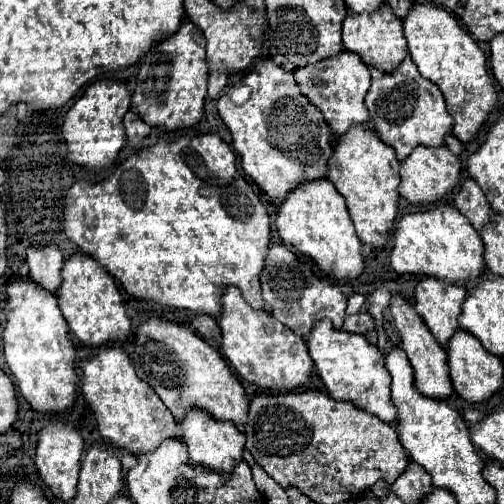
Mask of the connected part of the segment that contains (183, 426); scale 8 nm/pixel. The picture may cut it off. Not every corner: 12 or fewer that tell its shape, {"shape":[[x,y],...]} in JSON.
{"shape":[[191,407],[177,425],[191,461],[229,473],[245,435]]}

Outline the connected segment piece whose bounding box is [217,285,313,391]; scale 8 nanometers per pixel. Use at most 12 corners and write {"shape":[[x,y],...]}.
{"shape":[[225,289],[221,351],[263,389],[297,389],[313,361],[301,337]]}

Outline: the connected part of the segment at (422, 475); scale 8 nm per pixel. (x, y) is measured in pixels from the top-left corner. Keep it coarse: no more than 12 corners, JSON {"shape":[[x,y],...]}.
{"shape":[[411,459],[393,483],[403,503],[433,489],[431,475]]}

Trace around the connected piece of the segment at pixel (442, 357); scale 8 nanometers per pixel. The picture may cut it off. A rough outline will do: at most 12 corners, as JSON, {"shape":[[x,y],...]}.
{"shape":[[391,297],[391,315],[415,387],[449,397],[453,385],[445,349],[415,307]]}

